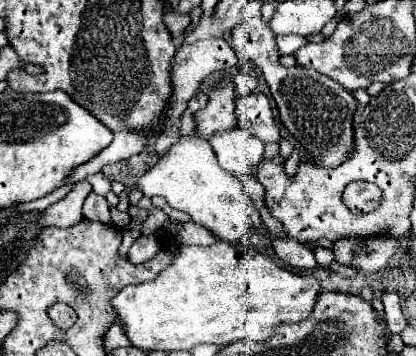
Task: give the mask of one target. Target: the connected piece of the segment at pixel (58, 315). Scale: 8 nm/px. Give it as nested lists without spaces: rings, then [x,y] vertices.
[[[54,303],[48,313],[50,313],[50,319],[54,321],[54,325],[63,332],[66,332],[76,323],[76,311],[70,305]]]

